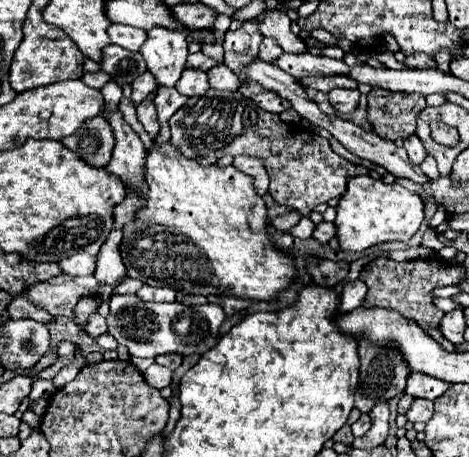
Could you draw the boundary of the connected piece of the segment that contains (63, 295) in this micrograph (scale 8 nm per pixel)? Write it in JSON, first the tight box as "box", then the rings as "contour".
{"box":[23,275,121,323],"contour":[[[57,275],[51,277],[49,281],[37,283],[35,287],[31,287],[31,291],[25,291],[23,297],[31,299],[33,303],[43,303],[47,311],[51,311],[51,315],[55,317],[69,317],[73,323],[77,323],[75,305],[81,297],[91,295],[99,299],[99,303],[105,303],[111,299],[119,283],[121,281],[117,281],[115,285],[103,285],[93,275],[89,277]]]}

